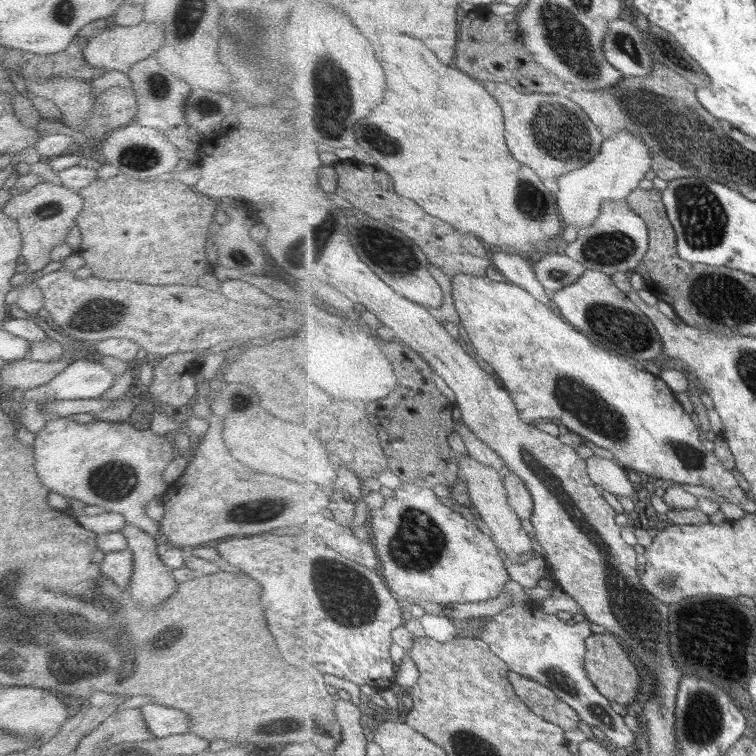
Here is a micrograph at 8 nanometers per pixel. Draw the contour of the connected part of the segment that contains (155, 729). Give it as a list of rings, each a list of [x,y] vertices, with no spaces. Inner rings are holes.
[[[151,702],[137,709],[141,711],[143,723],[151,731],[153,738],[160,739],[169,735],[187,733],[187,728],[191,726],[187,714],[175,707],[169,708]]]

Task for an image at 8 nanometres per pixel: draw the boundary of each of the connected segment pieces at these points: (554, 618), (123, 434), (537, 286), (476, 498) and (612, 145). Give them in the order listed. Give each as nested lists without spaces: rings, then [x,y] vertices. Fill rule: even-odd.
[[[532,603],[507,606],[497,613],[483,630],[482,639],[508,664],[511,671],[553,690],[577,711],[583,722],[596,726],[617,746],[627,749],[635,742],[635,734],[623,722],[623,716],[611,708],[610,700],[599,692],[587,674],[586,640],[593,634],[587,618],[573,625],[567,624],[558,615],[543,612]]]
[[[51,418],[48,419],[45,425],[37,431],[34,437],[34,443],[31,445],[33,448],[33,458],[35,462],[35,472],[37,477],[39,477],[39,481],[47,490],[53,491],[54,493],[60,494],[61,496],[66,497],[67,499],[75,499],[81,502],[84,502],[86,505],[97,505],[104,508],[106,511],[112,513],[119,513],[123,515],[123,519],[125,522],[136,526],[137,528],[149,533],[149,535],[156,538],[156,534],[160,525],[157,521],[147,517],[145,515],[145,504],[149,504],[149,502],[153,502],[151,500],[156,500],[161,502],[162,494],[165,489],[167,489],[169,484],[166,484],[163,480],[163,469],[167,464],[169,464],[170,460],[173,460],[179,452],[173,446],[172,442],[170,442],[165,436],[157,435],[151,429],[146,430],[137,430],[131,426],[127,421],[119,422],[119,423],[111,423],[111,422],[103,422],[103,421],[94,421],[85,424],[84,422],[77,422],[70,420],[69,418]]]
[[[500,250],[493,254],[493,264],[506,278],[507,282],[526,289],[534,298],[541,301],[543,305],[556,312],[555,305],[548,296],[547,290],[537,279],[533,263],[534,260],[521,254],[509,254],[509,252]]]
[[[468,452],[462,454],[461,460],[459,460],[458,480],[465,479],[465,481],[467,481],[472,503],[475,508],[477,508],[481,519],[490,529],[500,550],[502,550],[511,561],[519,564],[519,558],[521,558],[525,552],[534,550],[536,543],[533,535],[527,533],[527,530],[521,526],[522,518],[519,518],[514,506],[511,505],[504,480],[505,473],[503,470],[497,470],[483,465],[481,462],[472,458]]]
[[[625,129],[619,135],[606,138],[602,144],[601,153],[585,168],[573,170],[559,178],[561,190],[557,192],[559,211],[565,225],[575,226],[577,230],[591,226],[603,210],[605,200],[625,201],[639,186],[643,178],[652,170],[653,157],[647,143]]]

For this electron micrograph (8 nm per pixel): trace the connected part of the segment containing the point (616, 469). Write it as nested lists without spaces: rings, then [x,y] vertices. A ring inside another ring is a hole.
[[[593,455],[587,459],[587,468],[595,484],[613,495],[633,496],[635,494],[634,475],[623,466],[618,466],[612,459]]]

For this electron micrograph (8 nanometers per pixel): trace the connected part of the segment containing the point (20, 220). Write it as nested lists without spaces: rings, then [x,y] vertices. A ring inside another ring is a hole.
[[[47,181],[38,182],[29,187],[26,192],[11,196],[3,204],[3,215],[15,219],[21,235],[19,255],[23,256],[27,272],[33,274],[41,270],[50,261],[51,249],[66,240],[69,229],[75,224],[75,219],[81,210],[83,201],[77,191],[70,191],[60,184],[53,185]]]

